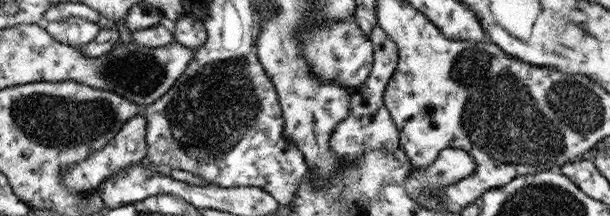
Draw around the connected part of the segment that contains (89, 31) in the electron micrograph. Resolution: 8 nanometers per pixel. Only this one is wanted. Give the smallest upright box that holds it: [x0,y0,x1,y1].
[43,17,102,47]

